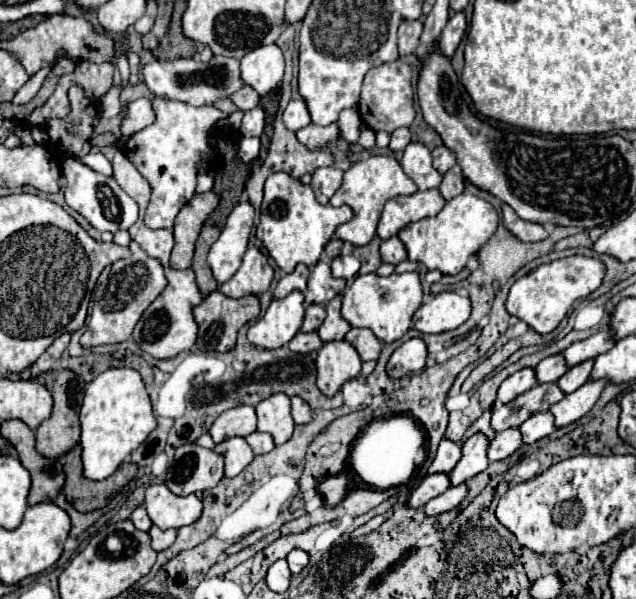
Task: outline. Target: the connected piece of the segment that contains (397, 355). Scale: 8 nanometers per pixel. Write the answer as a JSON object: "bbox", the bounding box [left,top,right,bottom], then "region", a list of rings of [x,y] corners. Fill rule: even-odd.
{"bbox":[386,338,426,378],"region":[[[410,338],[402,346],[398,346],[388,364],[386,364],[386,374],[390,378],[404,378],[412,372],[422,370],[426,364],[426,344],[422,338]]]}

